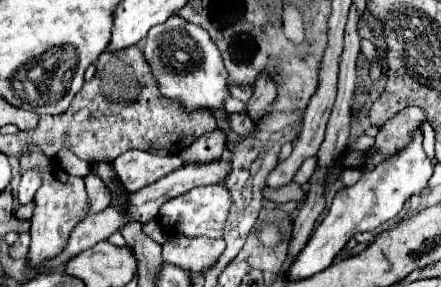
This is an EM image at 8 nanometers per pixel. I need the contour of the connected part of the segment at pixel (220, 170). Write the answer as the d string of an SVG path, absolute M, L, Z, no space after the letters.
M218 159L210 163L184 163L176 171L162 177L160 181L136 193L130 193L128 199L132 199L132 215L136 215L140 223L146 223L156 217L160 203L176 195L182 195L184 191L190 191L194 187L224 183L230 171L232 171L232 163L228 159Z

